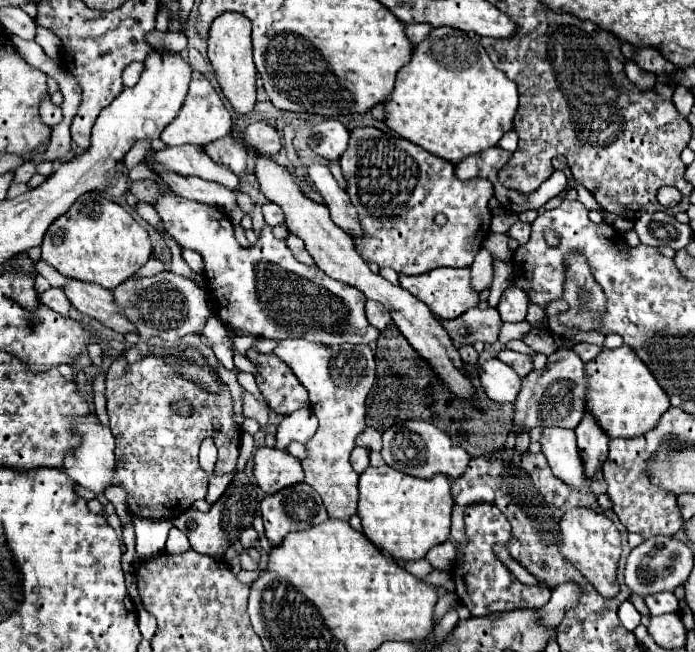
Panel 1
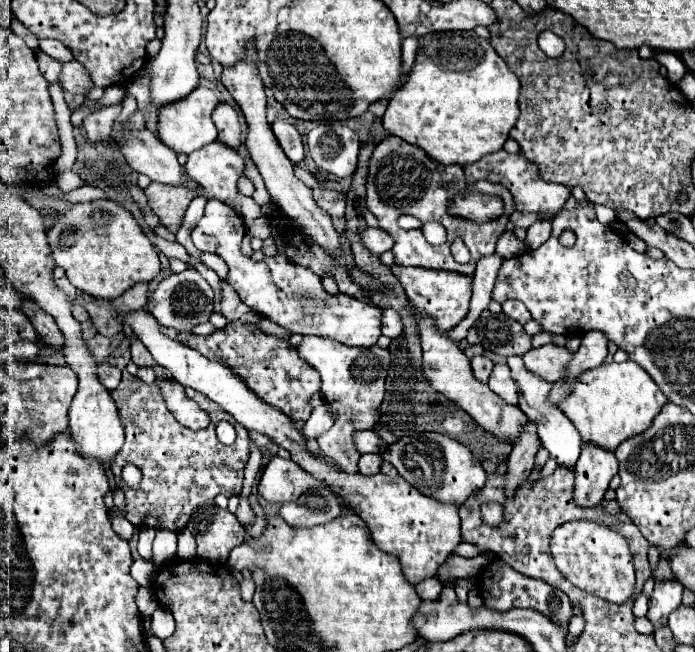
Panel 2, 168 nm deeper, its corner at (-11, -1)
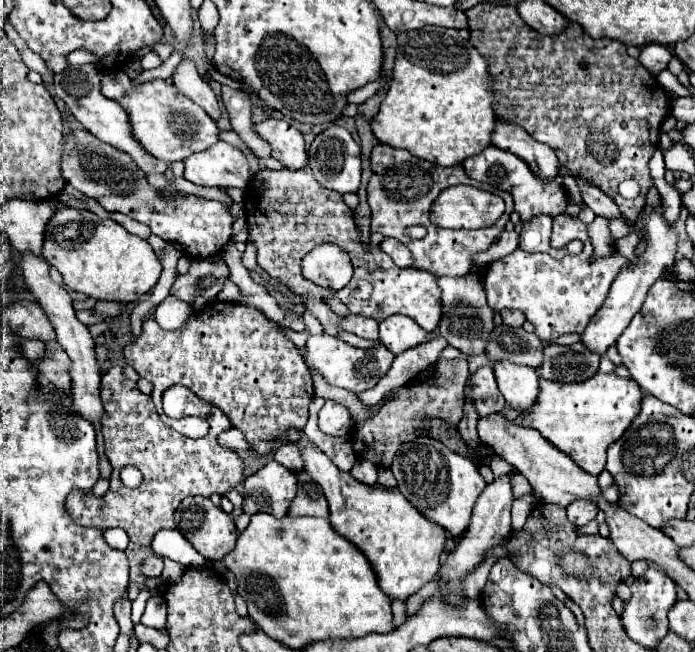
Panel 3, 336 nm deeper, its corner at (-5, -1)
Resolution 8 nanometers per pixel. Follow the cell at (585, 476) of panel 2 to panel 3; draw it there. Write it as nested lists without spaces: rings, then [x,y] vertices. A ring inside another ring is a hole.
[[[574,500],[568,508],[566,508],[566,514],[568,514],[568,520],[574,524],[574,526],[584,526],[588,524],[590,520],[596,518],[596,504],[590,502],[590,500]]]

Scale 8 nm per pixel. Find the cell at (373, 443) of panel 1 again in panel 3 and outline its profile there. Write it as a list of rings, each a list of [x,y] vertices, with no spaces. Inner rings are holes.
[[[314,397],[309,410],[309,419],[306,426],[302,428],[304,434],[318,446],[322,448],[322,452],[344,472],[350,472],[350,468],[354,466],[354,462],[358,460],[358,456],[352,452],[352,444],[348,438],[334,438],[334,436],[326,436],[318,426],[318,413],[326,400],[320,397]]]

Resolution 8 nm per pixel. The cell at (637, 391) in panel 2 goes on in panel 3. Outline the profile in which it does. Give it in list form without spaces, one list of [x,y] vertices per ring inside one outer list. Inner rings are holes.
[[[594,374],[580,384],[558,384],[540,378],[540,392],[532,408],[516,410],[506,406],[500,414],[524,428],[538,430],[550,444],[570,456],[584,472],[598,476],[606,466],[606,450],[616,442],[630,420],[640,412],[642,388],[634,380],[626,380],[618,374]]]

